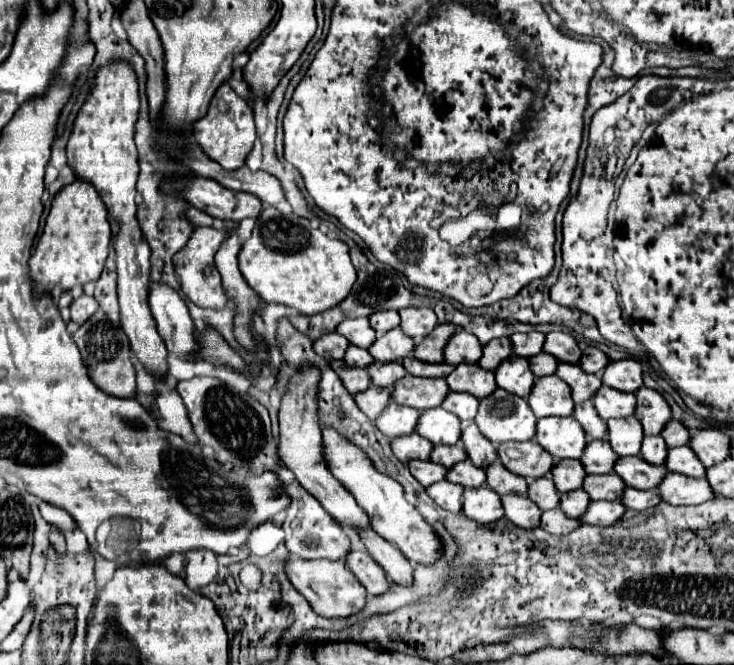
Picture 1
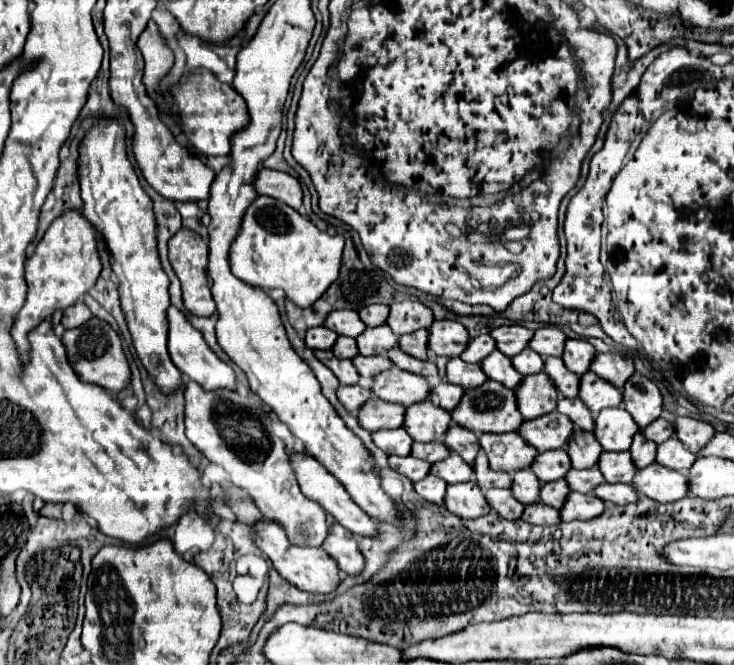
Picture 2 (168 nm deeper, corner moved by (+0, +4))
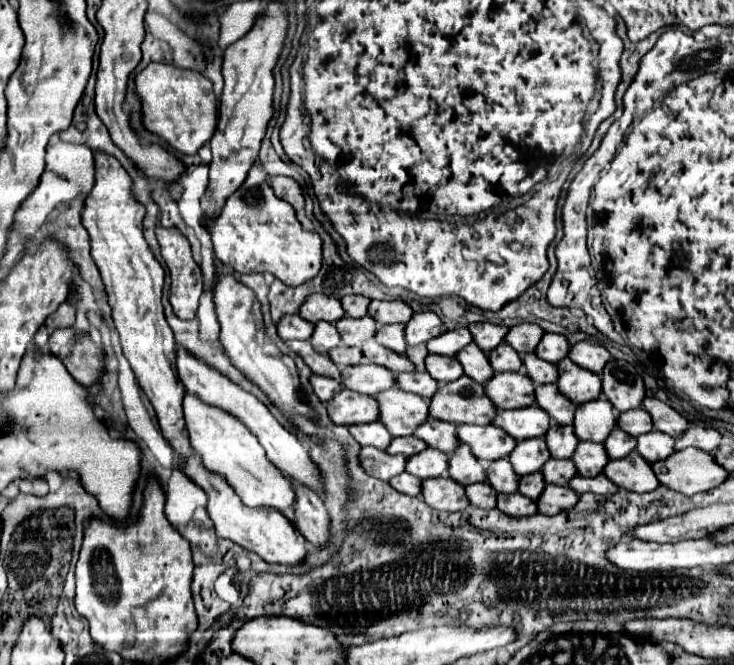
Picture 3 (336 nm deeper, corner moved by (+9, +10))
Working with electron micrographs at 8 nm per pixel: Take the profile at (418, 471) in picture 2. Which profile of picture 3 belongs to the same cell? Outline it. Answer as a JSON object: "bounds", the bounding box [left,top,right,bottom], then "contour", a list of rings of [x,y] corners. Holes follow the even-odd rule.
{"bounds":[359,446,407,480],"contour":[[[367,446],[361,450],[359,454],[361,466],[369,476],[375,476],[379,480],[391,480],[393,476],[399,476],[401,472],[405,472],[405,464],[407,458],[397,454],[391,456],[385,450],[377,450],[373,446]]]}

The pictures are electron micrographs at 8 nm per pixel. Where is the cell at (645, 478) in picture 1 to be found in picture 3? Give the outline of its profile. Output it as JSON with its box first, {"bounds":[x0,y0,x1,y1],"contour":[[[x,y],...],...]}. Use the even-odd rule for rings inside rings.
{"bounds":[573,442,609,476],"contour":[[[579,442],[577,450],[573,454],[573,462],[581,476],[597,476],[603,472],[605,464],[609,462],[609,456],[607,456],[603,444]]]}

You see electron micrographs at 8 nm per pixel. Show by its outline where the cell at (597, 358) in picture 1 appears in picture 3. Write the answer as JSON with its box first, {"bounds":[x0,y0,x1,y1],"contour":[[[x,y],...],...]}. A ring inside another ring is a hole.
{"bounds":[535,332,571,364],"contour":[[[547,332],[543,336],[543,340],[541,340],[541,344],[537,346],[535,354],[541,356],[543,360],[547,360],[547,362],[557,364],[557,360],[567,358],[569,348],[571,348],[571,344],[569,344],[569,338],[565,334],[551,334],[551,332]]]}

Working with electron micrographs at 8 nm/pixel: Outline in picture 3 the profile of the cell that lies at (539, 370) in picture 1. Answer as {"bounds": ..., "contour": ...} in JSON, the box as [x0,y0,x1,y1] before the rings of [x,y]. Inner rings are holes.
{"bounds":[489,344,521,372],"contour":[[[499,344],[495,350],[489,352],[489,362],[497,372],[507,372],[507,370],[521,370],[521,356],[509,348],[509,344]]]}

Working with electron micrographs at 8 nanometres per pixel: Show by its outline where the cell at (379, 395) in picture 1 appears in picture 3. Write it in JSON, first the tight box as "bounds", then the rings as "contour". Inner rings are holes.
{"bounds":[311,374,343,402],"contour":[[[317,374],[311,376],[311,384],[313,384],[313,390],[315,390],[315,394],[319,396],[321,402],[333,400],[333,396],[343,390],[339,380],[333,380],[333,378],[327,378],[327,376],[317,376]]]}

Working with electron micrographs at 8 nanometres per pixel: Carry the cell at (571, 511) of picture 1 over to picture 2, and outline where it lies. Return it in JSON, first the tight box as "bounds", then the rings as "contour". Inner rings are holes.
{"bounds":[540,480,570,508],"contour":[[[554,480],[554,482],[546,482],[540,490],[540,500],[552,508],[562,508],[562,502],[566,500],[566,492],[570,492],[570,488],[566,486],[566,480]]]}

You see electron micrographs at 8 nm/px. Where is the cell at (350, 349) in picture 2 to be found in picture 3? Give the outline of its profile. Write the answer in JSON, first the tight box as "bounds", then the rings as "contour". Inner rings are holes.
{"bounds":[311,322,341,354],"contour":[[[319,322],[319,324],[315,324],[315,332],[311,336],[311,344],[319,352],[327,354],[331,348],[335,348],[335,346],[341,344],[341,336],[339,336],[339,332],[337,332],[337,328],[333,324]]]}

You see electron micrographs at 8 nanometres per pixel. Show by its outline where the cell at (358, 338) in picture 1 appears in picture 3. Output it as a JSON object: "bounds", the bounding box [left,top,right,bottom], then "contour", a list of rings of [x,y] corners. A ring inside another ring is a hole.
{"bounds":[299,294,345,322],"contour":[[[313,294],[301,306],[299,316],[309,322],[321,322],[321,320],[337,322],[345,316],[345,310],[341,308],[341,302],[337,298],[331,298],[325,294]]]}

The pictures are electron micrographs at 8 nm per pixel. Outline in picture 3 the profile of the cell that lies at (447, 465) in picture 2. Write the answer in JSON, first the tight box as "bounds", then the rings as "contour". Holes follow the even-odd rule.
{"bounds":[407,448,449,480],"contour":[[[427,448],[419,452],[417,456],[407,458],[407,472],[413,476],[419,476],[423,480],[445,476],[449,468],[449,458],[443,452],[437,452],[435,448]]]}

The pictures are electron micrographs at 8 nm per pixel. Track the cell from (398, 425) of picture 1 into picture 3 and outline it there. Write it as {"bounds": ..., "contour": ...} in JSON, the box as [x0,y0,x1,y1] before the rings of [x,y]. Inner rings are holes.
{"bounds":[329,390,381,426],"contour":[[[341,390],[331,402],[329,402],[329,416],[335,424],[351,426],[351,424],[361,424],[355,420],[377,420],[381,414],[377,408],[377,400],[369,396],[361,396],[357,392]]]}

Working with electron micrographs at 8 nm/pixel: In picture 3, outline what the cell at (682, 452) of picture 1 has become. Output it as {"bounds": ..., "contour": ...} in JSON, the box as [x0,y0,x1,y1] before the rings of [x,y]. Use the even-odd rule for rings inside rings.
{"bounds":[637,432,675,464],"contour":[[[649,432],[649,434],[641,434],[637,438],[637,452],[649,462],[655,464],[655,460],[665,460],[665,456],[671,456],[675,452],[673,448],[675,440],[671,436],[665,436],[663,432]]]}

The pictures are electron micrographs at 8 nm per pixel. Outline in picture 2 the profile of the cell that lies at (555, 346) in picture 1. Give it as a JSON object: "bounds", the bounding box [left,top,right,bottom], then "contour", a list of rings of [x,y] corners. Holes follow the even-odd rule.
{"bounds":[528,328,566,358],"contour":[[[538,328],[528,342],[528,348],[538,352],[542,358],[546,356],[562,356],[566,334],[558,328]]]}

